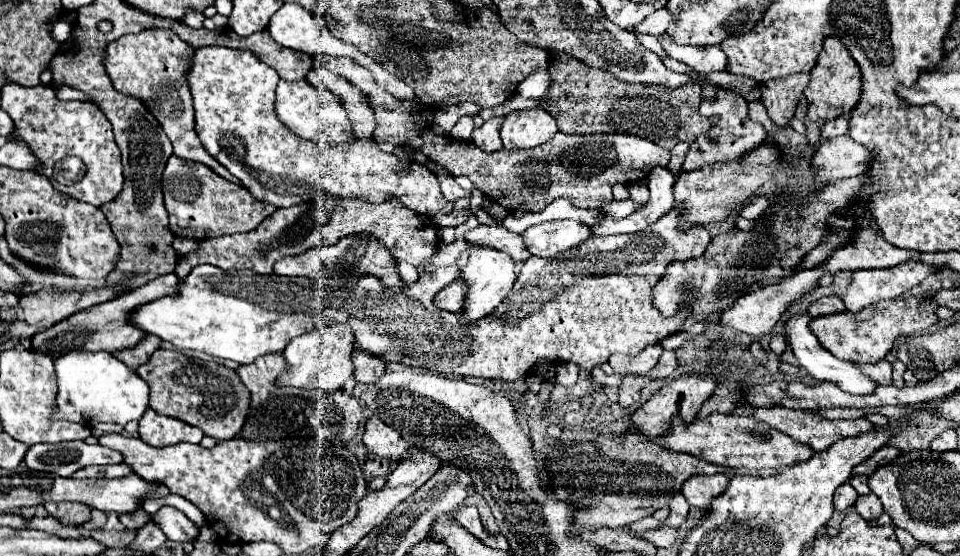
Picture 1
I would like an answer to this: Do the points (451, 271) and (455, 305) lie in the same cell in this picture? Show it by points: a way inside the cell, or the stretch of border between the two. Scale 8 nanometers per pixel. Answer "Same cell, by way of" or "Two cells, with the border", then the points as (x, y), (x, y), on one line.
Two cells, with the border (460, 278), (436, 294), (435, 304), (439, 309), (446, 312), (458, 313), (462, 310)

